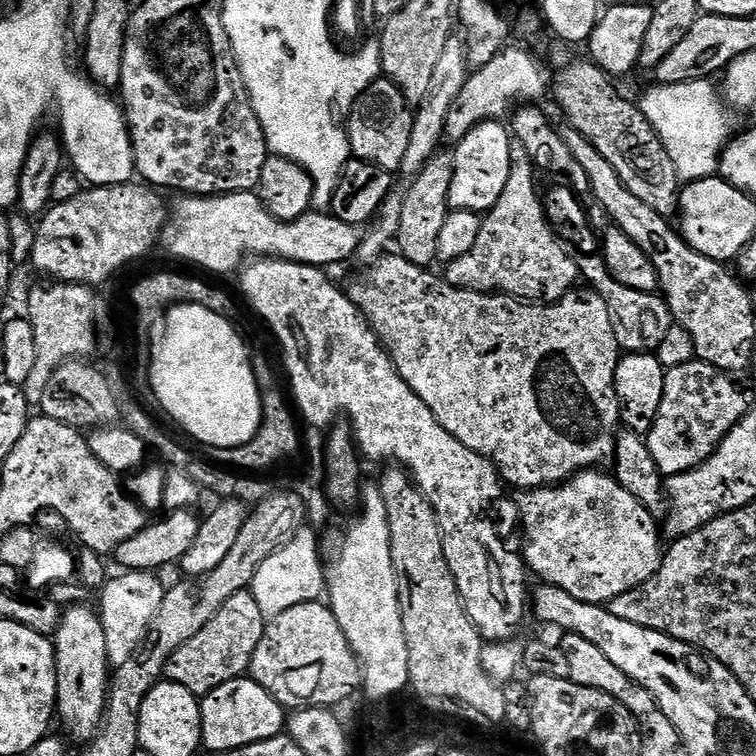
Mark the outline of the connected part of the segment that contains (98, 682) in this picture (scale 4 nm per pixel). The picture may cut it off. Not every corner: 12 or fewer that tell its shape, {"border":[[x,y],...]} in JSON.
{"border":[[63,609],[56,712],[79,742],[108,705],[106,630],[97,609]]}

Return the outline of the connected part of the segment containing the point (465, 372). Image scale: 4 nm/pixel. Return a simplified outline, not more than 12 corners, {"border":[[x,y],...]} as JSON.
{"border":[[347,285],[398,374],[516,490],[616,455],[606,302]]}

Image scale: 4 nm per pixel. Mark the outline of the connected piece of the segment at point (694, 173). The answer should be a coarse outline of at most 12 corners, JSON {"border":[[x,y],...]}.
{"border":[[705,78],[639,101],[684,182],[717,175],[733,135]]}

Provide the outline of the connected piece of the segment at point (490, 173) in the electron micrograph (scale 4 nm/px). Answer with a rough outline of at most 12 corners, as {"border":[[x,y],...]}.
{"border":[[483,120],[455,145],[449,209],[487,214],[514,140]]}

